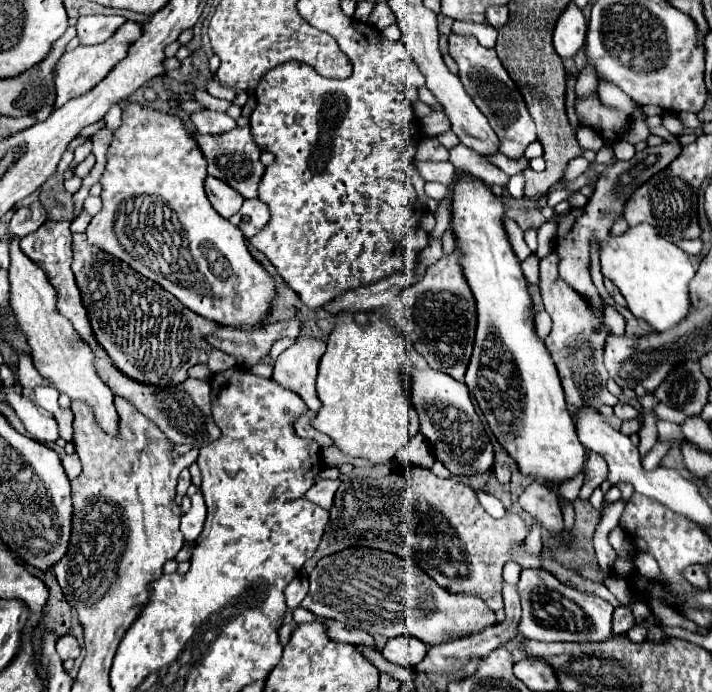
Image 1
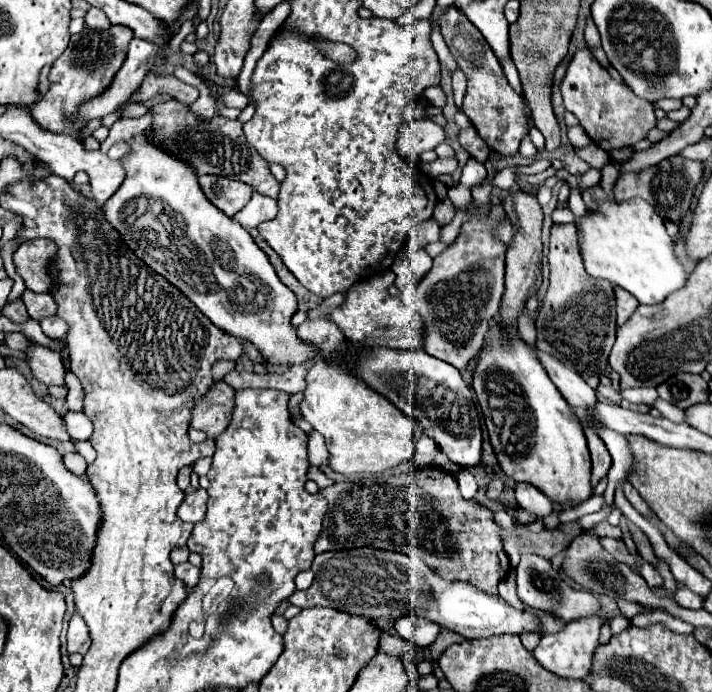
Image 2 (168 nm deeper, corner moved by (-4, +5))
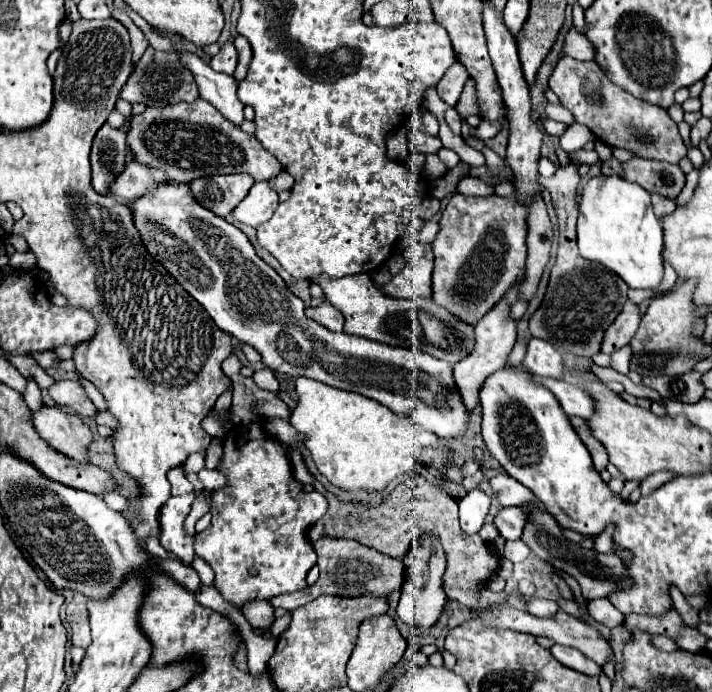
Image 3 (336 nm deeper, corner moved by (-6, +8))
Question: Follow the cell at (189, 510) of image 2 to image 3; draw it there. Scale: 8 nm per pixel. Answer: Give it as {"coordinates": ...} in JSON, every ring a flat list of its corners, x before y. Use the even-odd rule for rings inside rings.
{"coordinates":[[195,490,189,494,183,494,183,496,171,496,171,500,167,500,167,504,163,504,161,514,159,514,159,520,161,520,159,542,161,542,161,546,189,564,195,556,195,552,191,550,193,536,185,534,183,520,191,512,195,498,197,498]]}

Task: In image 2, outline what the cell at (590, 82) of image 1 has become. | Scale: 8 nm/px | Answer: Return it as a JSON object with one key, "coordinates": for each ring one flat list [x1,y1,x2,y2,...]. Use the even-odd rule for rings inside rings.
{"coordinates":[[591,17,588,19,586,23,584,32,585,32,586,42,591,48,601,46,601,39,599,32]]}

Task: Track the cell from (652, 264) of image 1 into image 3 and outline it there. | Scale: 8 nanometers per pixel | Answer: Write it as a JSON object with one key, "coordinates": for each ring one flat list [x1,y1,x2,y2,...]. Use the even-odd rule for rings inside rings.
{"coordinates":[[597,176,585,184,579,212,577,240,583,258,613,270,629,288,659,288,663,280,663,226,653,214,647,190,619,176]]}

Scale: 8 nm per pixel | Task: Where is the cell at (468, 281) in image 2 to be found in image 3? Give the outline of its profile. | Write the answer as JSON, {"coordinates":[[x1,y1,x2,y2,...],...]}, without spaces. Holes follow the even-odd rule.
{"coordinates":[[455,194,447,204,447,210,441,218,441,230,433,240,433,254,435,254,435,270,433,270,433,296,435,304,445,306,455,318,477,326,477,322,507,294,511,284,523,274,527,248,527,208,515,204,511,198,501,196,485,196,485,198,471,198,463,194]]}

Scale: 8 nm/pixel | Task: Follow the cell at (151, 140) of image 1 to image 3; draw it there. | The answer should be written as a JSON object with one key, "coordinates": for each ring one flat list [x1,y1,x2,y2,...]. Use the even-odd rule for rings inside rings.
{"coordinates":[[161,182,155,190,135,198,129,208,133,212,133,224,139,230,149,254,155,256,155,260,163,264,165,270,205,308,205,312,221,330,253,346,271,370,277,370,291,378,307,376,335,388,369,396,371,400,385,404,397,414,411,416,419,426,443,440,465,436,471,414,465,408,463,398,455,386,453,368,449,362,413,348,395,348,373,340,359,340,359,336,347,336,345,332,327,332,327,328,321,324,307,320,303,314,303,300,289,292,283,278,255,254,249,238,237,226,197,204,189,184]]}

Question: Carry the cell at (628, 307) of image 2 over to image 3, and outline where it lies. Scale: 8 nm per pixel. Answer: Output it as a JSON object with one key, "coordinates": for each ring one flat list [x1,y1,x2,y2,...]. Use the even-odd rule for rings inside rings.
{"coordinates":[[627,300,627,304,623,306,623,312,615,318,611,328,607,328,607,336,603,338,601,352,613,354,615,350,619,350,625,344,629,344,631,336,637,332,639,320,641,320,639,306,635,302,631,302,631,300]]}

